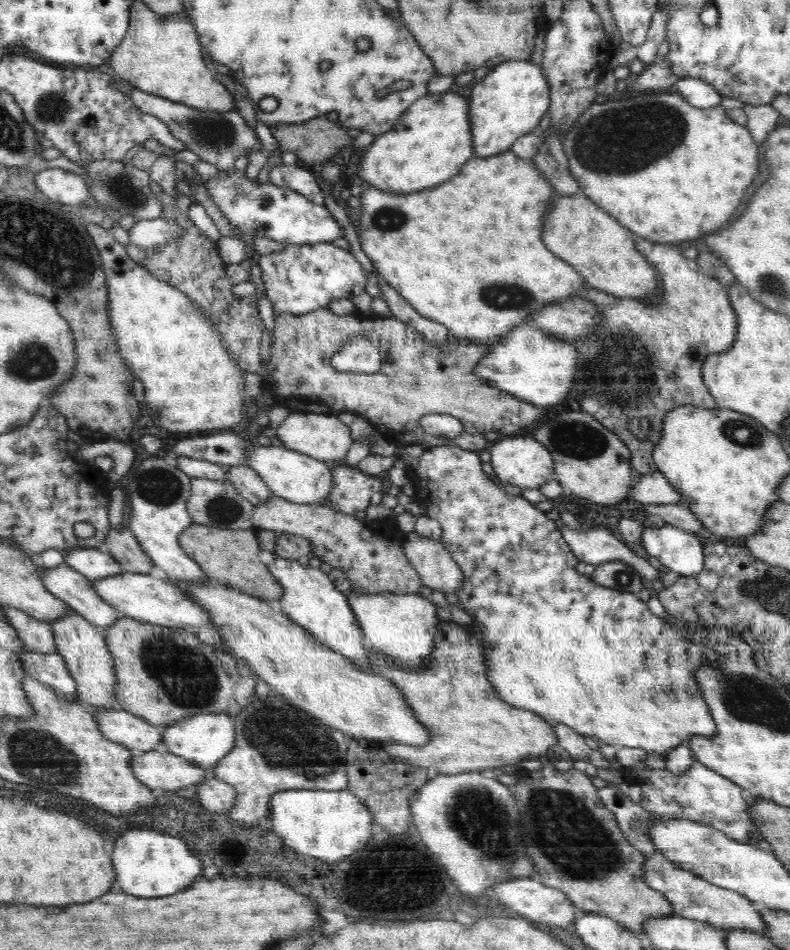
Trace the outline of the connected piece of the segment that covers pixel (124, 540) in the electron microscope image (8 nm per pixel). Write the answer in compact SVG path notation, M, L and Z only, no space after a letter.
M111 528L108 530L101 550L110 554L125 573L149 574L152 570L151 557L143 551L130 529Z

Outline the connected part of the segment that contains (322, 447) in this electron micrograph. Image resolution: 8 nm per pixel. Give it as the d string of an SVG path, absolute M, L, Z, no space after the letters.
M293 412L280 423L277 428L277 435L282 442L282 446L287 449L329 463L342 462L354 442L350 427L346 426L337 415L326 415L324 413Z

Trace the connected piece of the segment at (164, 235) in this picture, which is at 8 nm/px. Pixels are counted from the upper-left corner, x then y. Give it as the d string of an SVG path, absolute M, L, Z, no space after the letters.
M164 217L136 221L128 230L130 242L141 248L154 248L158 244L178 240L184 232L182 225L178 225L174 221L166 221Z

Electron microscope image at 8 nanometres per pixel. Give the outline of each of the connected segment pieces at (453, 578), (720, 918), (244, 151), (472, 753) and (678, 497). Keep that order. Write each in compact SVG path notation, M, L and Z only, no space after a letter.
M410 532L404 536L403 550L424 586L444 593L463 588L463 571L442 542Z
M656 851L647 856L644 862L644 881L650 887L660 891L670 903L672 912L684 918L710 923L725 931L741 929L765 934L766 923L757 909L757 904L739 892L714 885L690 871L678 867L668 857Z
M133 88L130 92L133 104L141 112L152 114L158 117L169 126L169 130L175 138L184 142L186 149L195 152L200 160L205 160L214 164L219 170L229 171L234 168L234 162L240 156L249 155L260 150L260 141L258 141L255 130L249 128L244 122L238 110L231 112L218 113L214 111L198 110L188 107L184 104L171 102L166 98L161 98L156 94L143 92L138 88Z
M446 624L434 628L434 650L430 654L430 662L422 670L406 671L396 668L395 664L383 654L369 653L368 671L376 673L394 685L400 687L402 697L412 707L416 719L428 727L432 740L424 746L406 745L402 743L382 742L378 748L386 753L406 761L414 766L421 766L439 774L460 774L468 770L483 771L486 768L497 771L501 766L514 766L531 757L543 757L544 752L557 744L554 724L547 723L532 710L513 707L495 692L488 681L488 665L486 665L486 647L476 638L472 628L462 628L459 624Z
M660 472L642 474L630 490L630 497L642 504L686 505L688 495L680 493L670 485L670 481Z

